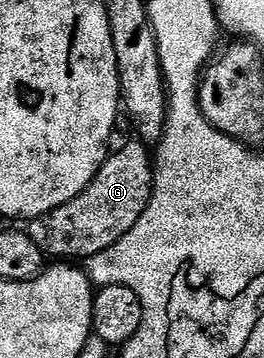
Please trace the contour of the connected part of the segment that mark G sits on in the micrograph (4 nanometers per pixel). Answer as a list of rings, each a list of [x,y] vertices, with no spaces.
[[[145,150],[110,153],[91,184],[67,204],[32,219],[27,233],[40,250],[53,260],[88,260],[110,250],[143,216],[153,195],[154,159]]]

